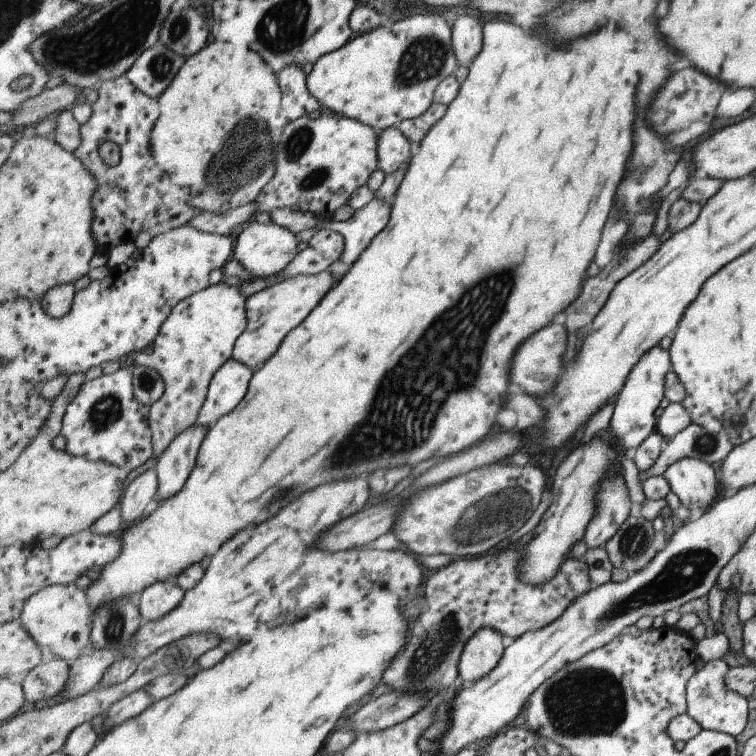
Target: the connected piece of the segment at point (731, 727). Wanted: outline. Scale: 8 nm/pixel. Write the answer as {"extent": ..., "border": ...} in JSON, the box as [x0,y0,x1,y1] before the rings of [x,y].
{"extent":[687,659,747,736],"border":[[[722,659],[707,660],[702,668],[692,675],[692,679],[687,683],[688,712],[704,729],[723,731],[735,736],[745,726],[747,701],[735,691],[727,690],[724,683],[727,669]]]}

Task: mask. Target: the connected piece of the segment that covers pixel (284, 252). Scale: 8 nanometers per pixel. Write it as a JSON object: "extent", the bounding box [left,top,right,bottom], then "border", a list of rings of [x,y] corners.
{"extent":[233,222,299,279],"border":[[[250,222],[236,236],[237,246],[233,258],[257,279],[273,276],[284,271],[298,255],[297,246],[299,246],[299,241],[297,235],[298,233],[294,233],[275,222]]]}

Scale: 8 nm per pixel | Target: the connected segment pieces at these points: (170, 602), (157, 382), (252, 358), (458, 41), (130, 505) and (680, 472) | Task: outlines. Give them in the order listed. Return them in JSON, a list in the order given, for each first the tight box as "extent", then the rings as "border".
[{"extent":[137,583,186,621],"border":[[[157,583],[147,587],[137,601],[145,621],[158,621],[173,612],[186,598],[186,593],[174,583]]]},{"extent":[134,364,166,406],"border":[[[138,364],[134,372],[134,391],[141,404],[152,406],[166,390],[163,377],[157,369]]]},{"extent":[234,269,336,370],"border":[[[329,269],[316,275],[302,274],[283,279],[270,287],[255,293],[247,299],[248,325],[234,348],[234,356],[239,362],[253,370],[267,362],[281,346],[283,338],[295,326],[299,326],[323,300],[323,296],[336,284],[336,278]]]},{"extent":[451,16,484,66],"border":[[[459,16],[451,26],[452,50],[463,66],[469,66],[481,52],[484,40],[484,26],[473,16]]]},{"extent":[119,465,160,522],"border":[[[151,465],[125,488],[119,504],[121,520],[135,522],[145,514],[149,502],[158,496],[160,488],[158,482],[157,469]]]},{"extent":[664,457,720,511],"border":[[[687,457],[672,464],[664,477],[681,504],[691,510],[709,511],[719,498],[720,480],[707,461]]]}]

